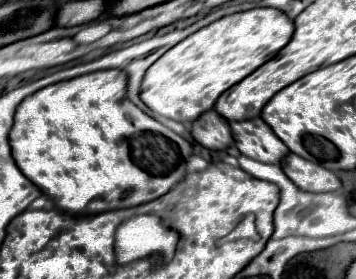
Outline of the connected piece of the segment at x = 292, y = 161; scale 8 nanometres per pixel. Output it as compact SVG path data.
M288 154L280 166L284 168L284 174L300 188L306 192L332 192L332 190L340 190L338 184L338 176L324 168L322 164L316 162L308 162L296 154Z

